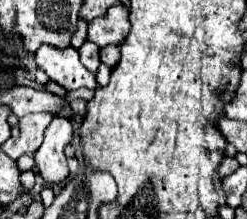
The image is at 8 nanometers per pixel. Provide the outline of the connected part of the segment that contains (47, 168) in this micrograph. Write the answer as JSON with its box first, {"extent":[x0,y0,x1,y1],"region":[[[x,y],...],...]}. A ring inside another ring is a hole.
{"extent":[35,116,73,184],"region":[[[55,116],[45,130],[45,140],[35,152],[37,170],[47,184],[65,182],[69,176],[65,146],[73,140],[73,126],[69,118]]]}

